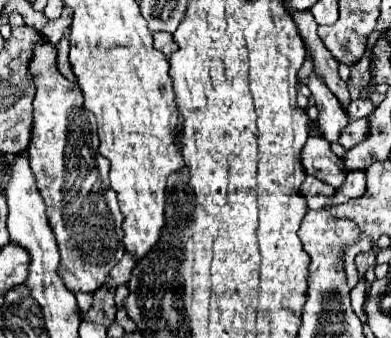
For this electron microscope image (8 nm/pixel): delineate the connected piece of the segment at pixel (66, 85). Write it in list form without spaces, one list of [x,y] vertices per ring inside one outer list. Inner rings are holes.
[[[52,43],[34,45],[28,67],[36,85],[30,167],[60,247],[60,277],[72,293],[94,293],[124,255],[122,213],[108,181],[108,159],[98,151],[96,119],[84,107],[82,89],[58,71],[56,59],[58,51]]]

